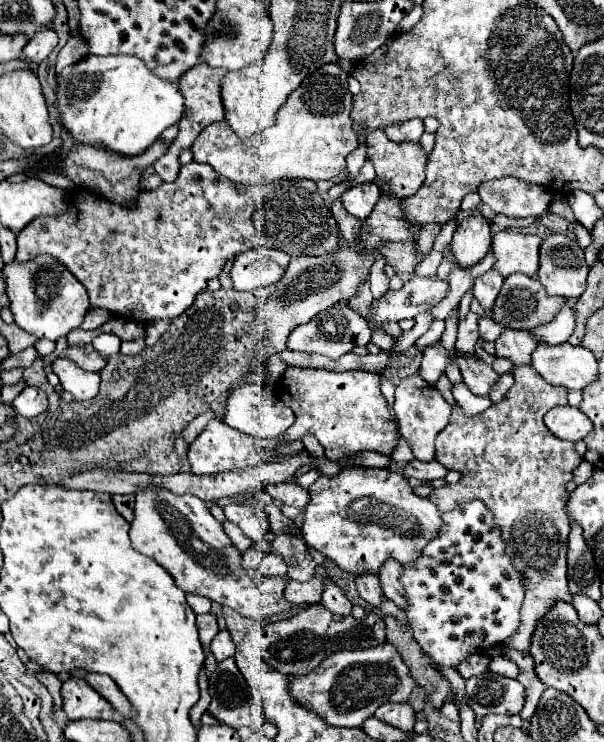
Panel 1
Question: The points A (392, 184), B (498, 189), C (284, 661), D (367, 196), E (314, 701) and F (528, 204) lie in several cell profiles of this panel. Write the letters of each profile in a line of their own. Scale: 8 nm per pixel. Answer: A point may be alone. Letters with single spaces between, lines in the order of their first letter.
A
B F
C
D
E

